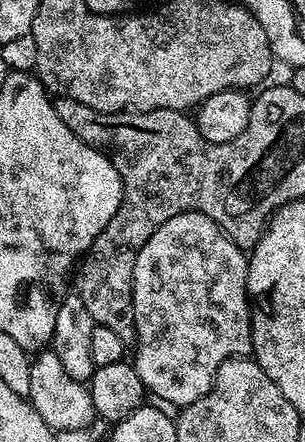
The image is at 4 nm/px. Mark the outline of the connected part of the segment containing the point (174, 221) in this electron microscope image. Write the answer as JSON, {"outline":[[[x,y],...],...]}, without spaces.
{"outline":[[[181,212],[176,214],[176,218],[168,218],[168,222],[164,222],[164,226],[160,226],[160,230],[156,230],[156,234],[152,234],[152,238],[148,238],[148,242],[144,242],[134,267],[135,341],[132,345],[132,352],[135,352],[135,356],[132,357],[132,363],[134,369],[140,374],[142,384],[146,387],[149,395],[161,396],[165,401],[172,403],[173,407],[178,410],[187,408],[192,402],[204,398],[204,394],[208,394],[208,390],[212,390],[212,382],[216,378],[216,370],[221,364],[226,360],[231,360],[234,356],[249,357],[253,353],[252,326],[250,325],[252,301],[246,291],[247,267],[247,253],[235,246],[232,238],[226,236],[225,230],[212,218],[208,218],[208,214],[203,212]]]}

